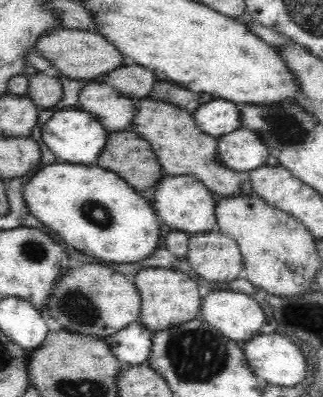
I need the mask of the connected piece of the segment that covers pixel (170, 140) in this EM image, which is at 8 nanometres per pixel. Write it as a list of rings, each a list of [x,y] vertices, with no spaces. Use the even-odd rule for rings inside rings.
[[[149,98],[135,100],[135,113],[127,130],[139,133],[147,140],[157,157],[162,176],[194,175],[219,201],[223,196],[254,194],[248,172],[235,172],[220,162],[215,151],[215,138],[202,133],[195,124],[192,113],[185,109]]]

